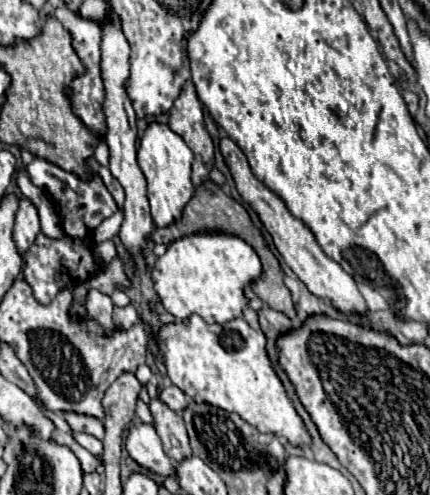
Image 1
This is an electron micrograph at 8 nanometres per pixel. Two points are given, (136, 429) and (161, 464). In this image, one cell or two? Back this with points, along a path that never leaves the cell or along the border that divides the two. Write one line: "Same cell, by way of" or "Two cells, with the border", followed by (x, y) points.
Same cell, by way of (162, 464)

